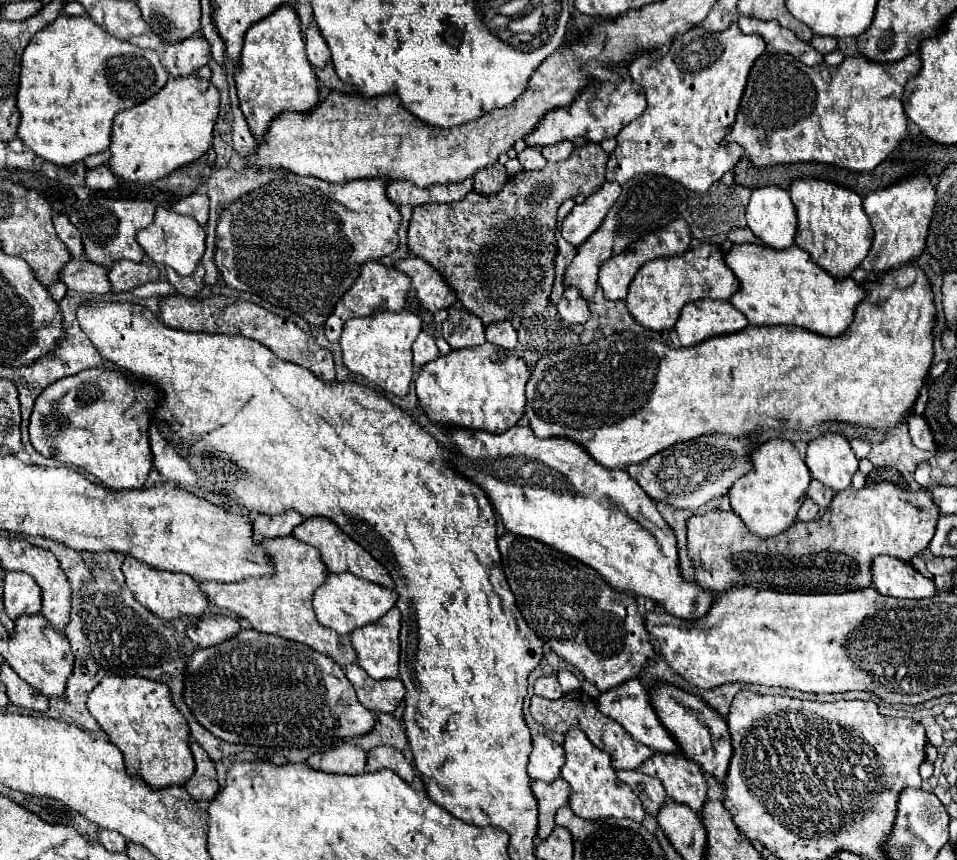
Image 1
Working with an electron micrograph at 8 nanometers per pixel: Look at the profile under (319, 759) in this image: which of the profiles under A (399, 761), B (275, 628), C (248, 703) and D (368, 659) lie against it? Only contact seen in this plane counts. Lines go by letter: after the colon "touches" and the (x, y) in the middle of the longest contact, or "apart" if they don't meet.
A: touches (365, 762)
B: apart
C: touches (334, 746)
D: apart

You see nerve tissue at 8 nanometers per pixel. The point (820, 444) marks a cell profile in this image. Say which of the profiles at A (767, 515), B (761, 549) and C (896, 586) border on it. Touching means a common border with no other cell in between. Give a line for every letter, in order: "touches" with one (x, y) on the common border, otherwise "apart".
A: touches (807, 467)
B: touches (843, 490)
C: apart

